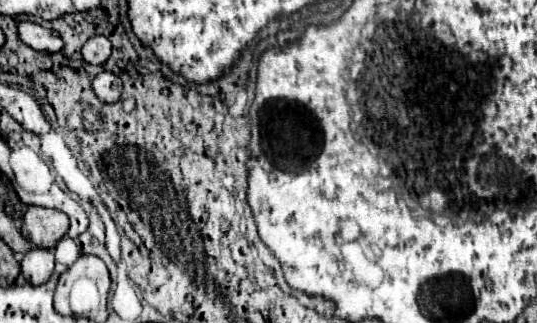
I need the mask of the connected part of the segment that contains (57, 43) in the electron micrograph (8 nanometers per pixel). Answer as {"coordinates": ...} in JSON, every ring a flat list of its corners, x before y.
{"coordinates":[[29,21,19,23,19,37,21,37,23,43,33,47,35,51,57,53,65,47,65,43,63,43,63,39,59,37,57,31,45,29,45,27,41,27,37,23,29,23]]}

